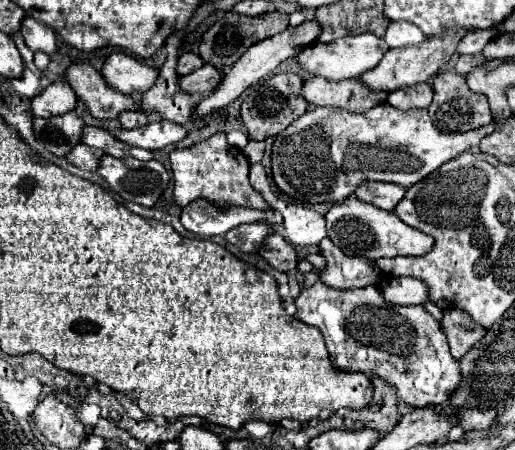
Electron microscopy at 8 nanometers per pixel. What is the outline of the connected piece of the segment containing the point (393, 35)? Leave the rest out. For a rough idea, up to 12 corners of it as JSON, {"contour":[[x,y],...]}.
{"contour":[[390,22],[390,48],[420,44],[424,34],[410,22]]}

